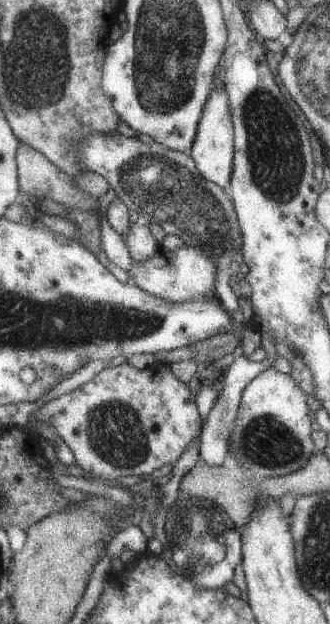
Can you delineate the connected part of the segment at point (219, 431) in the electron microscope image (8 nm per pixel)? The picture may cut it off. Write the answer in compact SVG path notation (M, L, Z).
M238 356L233 359L218 378L220 392L217 399L213 401L213 407L210 408L206 421L202 425L202 433L199 441L199 461L209 466L219 466L224 457L226 457L227 447L229 445L229 433L233 426L233 421L240 403L241 393L244 386L262 370L272 365L272 357L265 357L260 362L251 362L246 356Z

